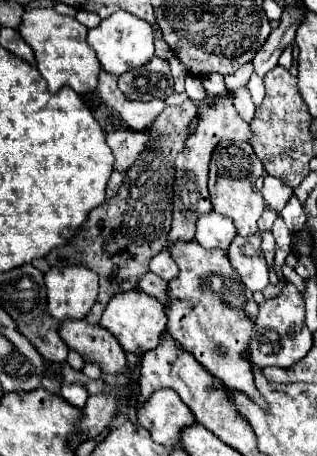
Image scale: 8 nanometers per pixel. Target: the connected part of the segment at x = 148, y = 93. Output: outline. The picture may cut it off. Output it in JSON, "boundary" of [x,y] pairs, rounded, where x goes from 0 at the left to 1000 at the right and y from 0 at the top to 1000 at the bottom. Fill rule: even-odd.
{"boundary":[[[486,125],[467,143],[379,164],[372,195],[423,221],[524,217],[549,204],[549,173],[536,164],[530,134]]]}

